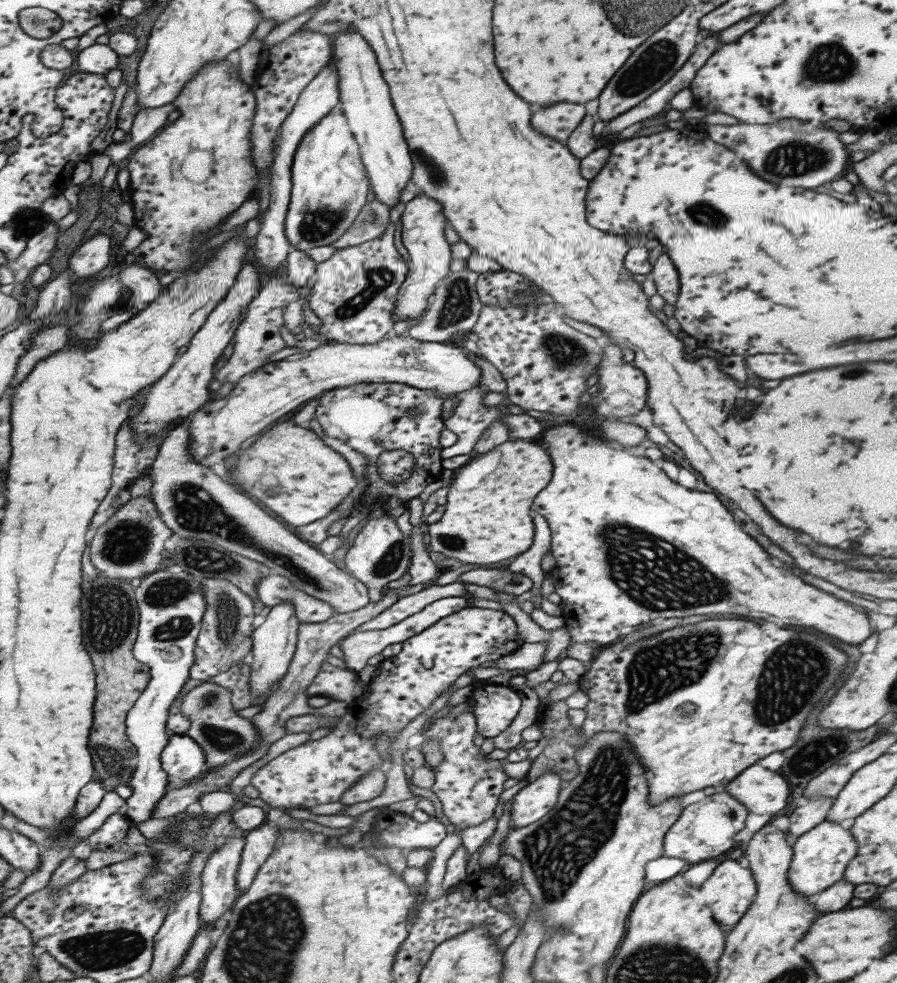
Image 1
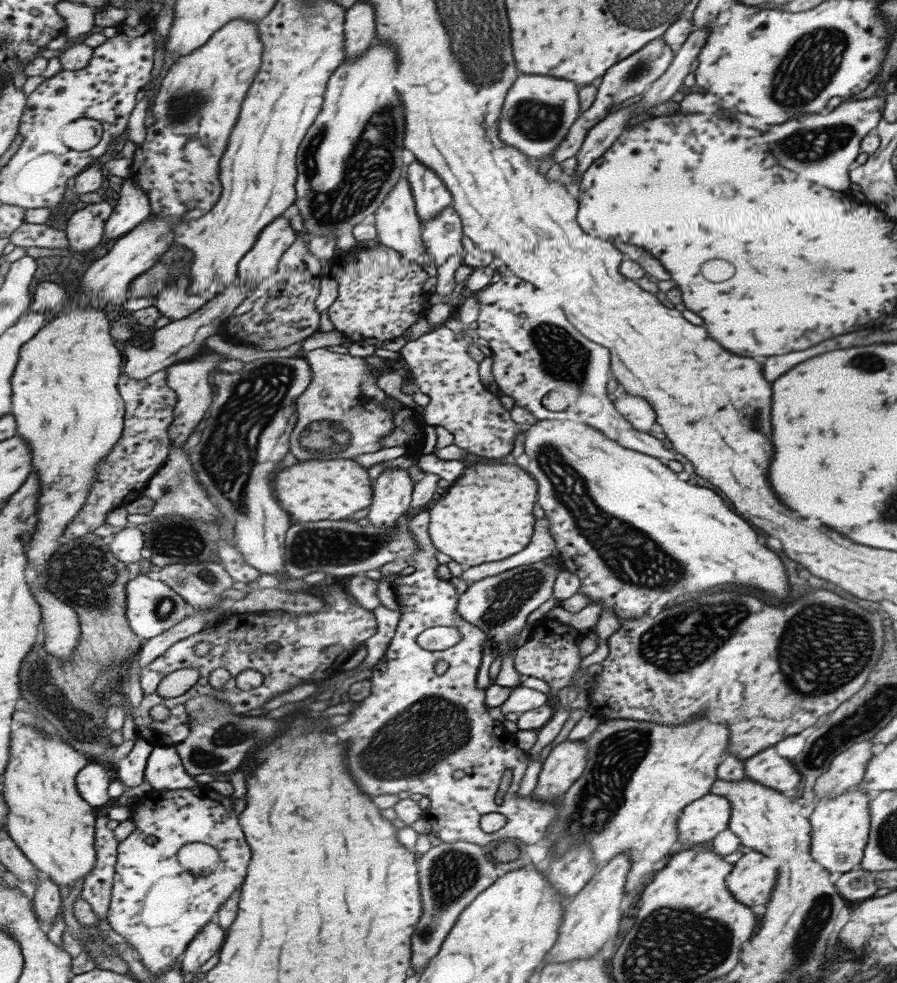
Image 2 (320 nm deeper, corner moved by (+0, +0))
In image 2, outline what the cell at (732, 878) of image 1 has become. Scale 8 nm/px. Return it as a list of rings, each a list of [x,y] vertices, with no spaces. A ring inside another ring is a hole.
[[[747,850],[733,864],[729,878],[725,878],[725,886],[729,886],[729,892],[737,898],[737,902],[757,906],[769,900],[777,873],[776,864],[769,857]]]

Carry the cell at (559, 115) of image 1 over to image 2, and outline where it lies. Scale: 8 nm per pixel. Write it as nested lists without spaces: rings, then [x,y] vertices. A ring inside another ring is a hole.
[[[521,74],[509,90],[500,116],[500,137],[505,144],[522,150],[533,159],[547,158],[563,144],[580,117],[580,86],[553,76]]]

